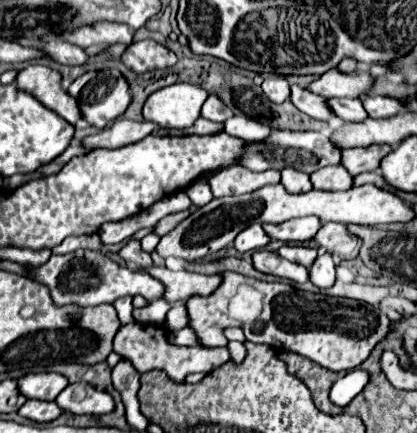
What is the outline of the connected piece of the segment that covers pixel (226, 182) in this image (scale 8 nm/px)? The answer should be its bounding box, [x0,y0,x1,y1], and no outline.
[210,165,280,197]

